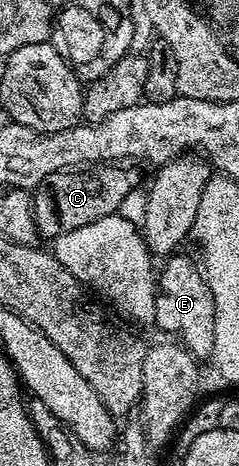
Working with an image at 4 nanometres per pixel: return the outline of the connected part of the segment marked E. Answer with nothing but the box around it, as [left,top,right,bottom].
[153,252,214,360]

